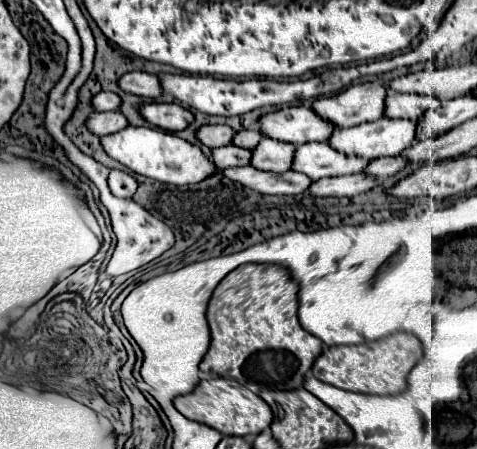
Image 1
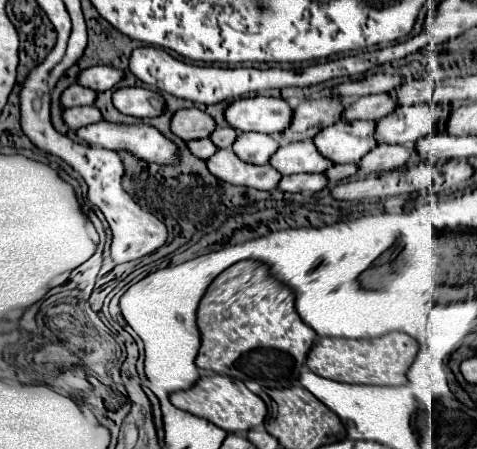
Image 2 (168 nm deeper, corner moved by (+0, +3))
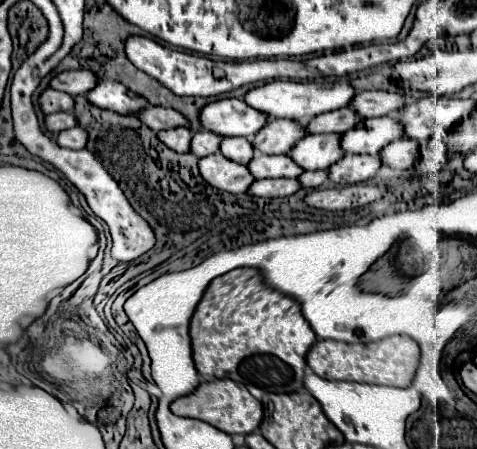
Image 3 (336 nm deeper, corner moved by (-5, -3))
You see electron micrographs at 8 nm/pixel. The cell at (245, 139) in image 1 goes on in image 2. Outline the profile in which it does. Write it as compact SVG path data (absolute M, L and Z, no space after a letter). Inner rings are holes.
M227 125L227 127L217 127L215 133L211 135L211 141L219 145L219 149L229 149L235 143L235 137L237 137L237 131Z

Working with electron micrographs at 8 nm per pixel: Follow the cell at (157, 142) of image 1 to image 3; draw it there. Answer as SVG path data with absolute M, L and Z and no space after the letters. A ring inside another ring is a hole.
M80 127L64 129L56 137L56 145L68 147L68 149L82 149L86 145L86 131L80 129Z

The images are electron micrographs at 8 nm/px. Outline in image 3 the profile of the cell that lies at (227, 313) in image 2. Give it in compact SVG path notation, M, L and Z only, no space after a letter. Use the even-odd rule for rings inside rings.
M232 269L212 279L190 319L198 373L254 385L268 393L294 393L302 387L306 353L314 341L316 333L302 317L298 301L264 285L258 269Z

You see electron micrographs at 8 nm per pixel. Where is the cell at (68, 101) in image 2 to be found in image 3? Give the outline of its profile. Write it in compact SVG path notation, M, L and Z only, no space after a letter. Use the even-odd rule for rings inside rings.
M46 89L38 97L38 105L40 105L40 111L44 115L48 115L48 113L56 113L56 111L72 111L74 109L74 99L68 93Z

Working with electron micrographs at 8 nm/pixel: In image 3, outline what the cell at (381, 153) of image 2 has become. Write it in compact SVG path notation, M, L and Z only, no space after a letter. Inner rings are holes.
M344 155L328 167L328 181L334 185L352 185L362 183L382 167L378 157L372 155Z

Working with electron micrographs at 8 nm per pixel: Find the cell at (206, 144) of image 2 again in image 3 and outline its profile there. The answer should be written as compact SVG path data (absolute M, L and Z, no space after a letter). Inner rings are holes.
M172 127L168 131L158 131L156 137L172 151L176 153L188 153L190 151L190 139L192 133L186 127Z

